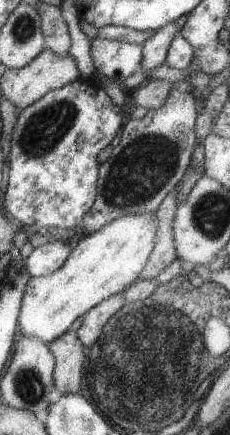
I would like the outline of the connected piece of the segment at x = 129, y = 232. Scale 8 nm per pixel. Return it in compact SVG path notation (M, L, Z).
M155 213L119 217L101 229L79 234L67 259L53 273L30 276L20 299L17 337L35 337L47 344L63 335L71 323L100 301L124 291L138 279L157 237Z

